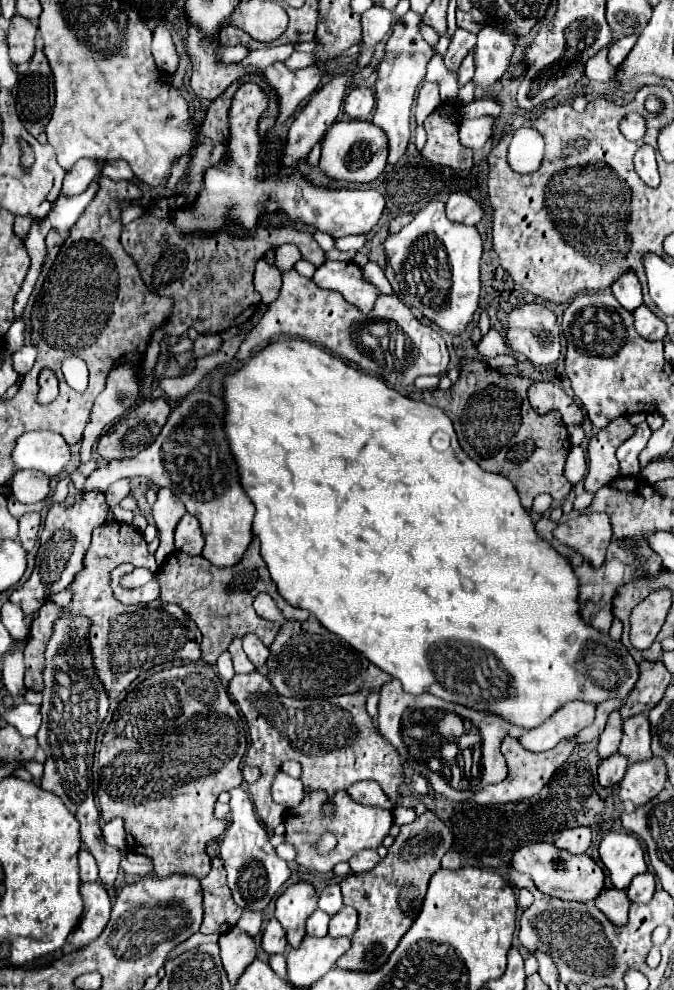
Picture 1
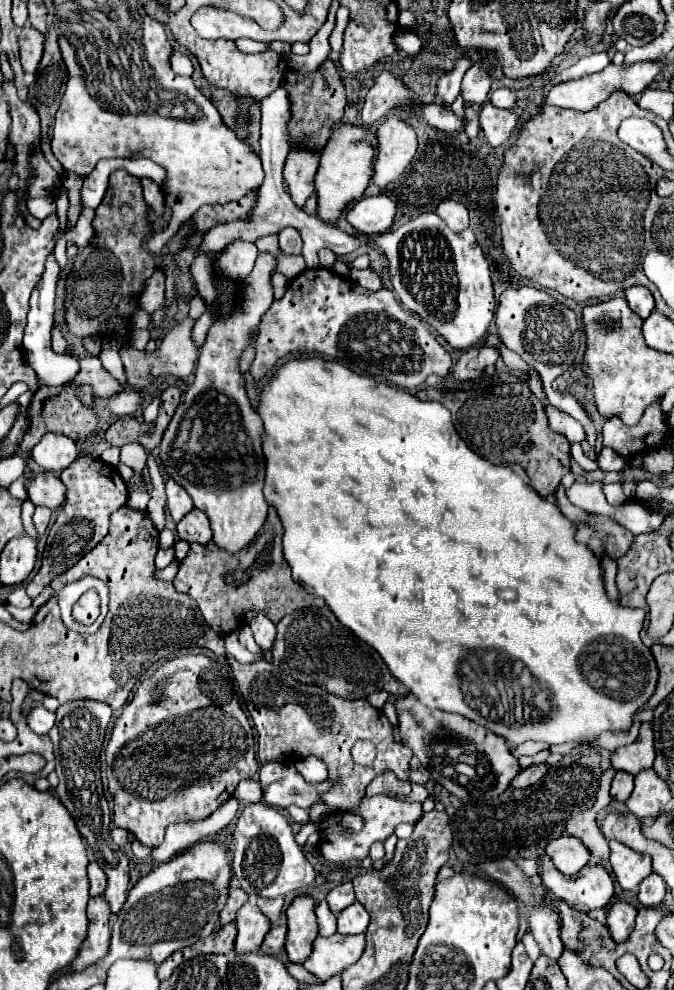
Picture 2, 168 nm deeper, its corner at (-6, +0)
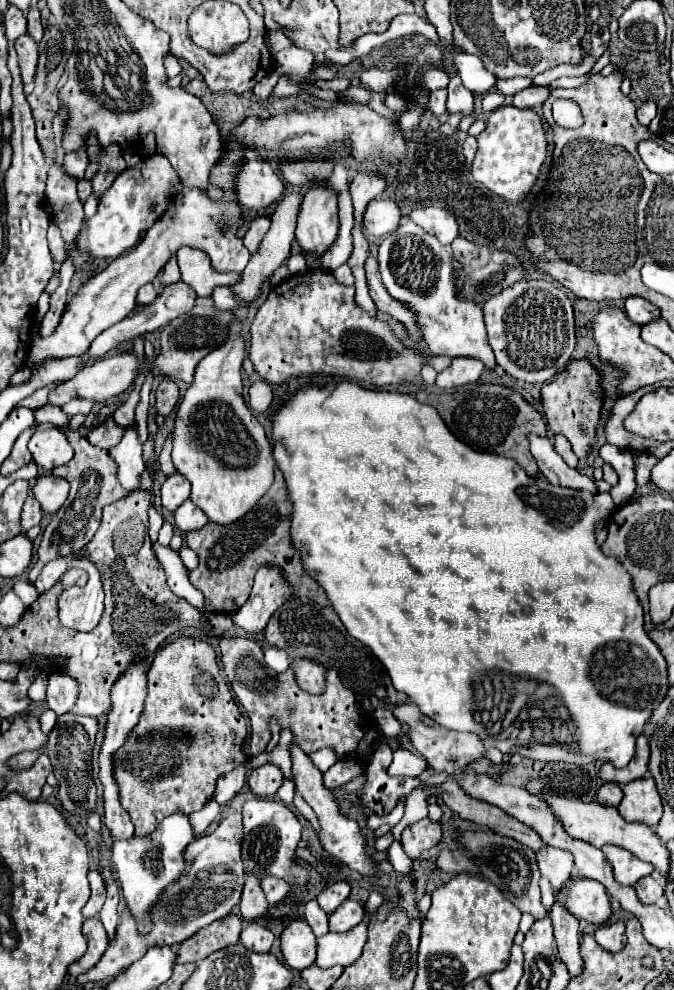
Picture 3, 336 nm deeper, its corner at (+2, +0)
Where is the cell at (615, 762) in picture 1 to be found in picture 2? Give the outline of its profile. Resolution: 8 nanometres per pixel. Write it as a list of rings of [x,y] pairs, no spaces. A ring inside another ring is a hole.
[[[619,770],[611,782],[611,798],[625,802],[631,792],[633,792],[633,776],[629,772]]]

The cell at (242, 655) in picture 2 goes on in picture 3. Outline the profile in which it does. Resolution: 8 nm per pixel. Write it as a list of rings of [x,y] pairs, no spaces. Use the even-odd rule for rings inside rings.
[[[265,646],[263,652],[265,652],[265,662],[267,662],[269,668],[275,670],[277,674],[281,674],[281,672],[285,672],[285,670],[289,668],[289,656],[287,656],[283,650]]]

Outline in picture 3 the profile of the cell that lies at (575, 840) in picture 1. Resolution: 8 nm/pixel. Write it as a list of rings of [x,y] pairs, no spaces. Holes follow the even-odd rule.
[[[543,848],[537,852],[537,864],[541,870],[541,876],[549,880],[551,888],[557,892],[569,878],[571,870],[573,870],[573,858],[567,850],[559,850],[559,848]]]

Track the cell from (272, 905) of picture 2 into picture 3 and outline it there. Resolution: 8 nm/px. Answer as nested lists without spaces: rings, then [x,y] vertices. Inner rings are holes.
[[[273,876],[263,878],[261,886],[263,886],[263,892],[265,892],[269,904],[277,904],[289,892],[289,884],[285,880],[279,880],[279,878],[273,878]]]

